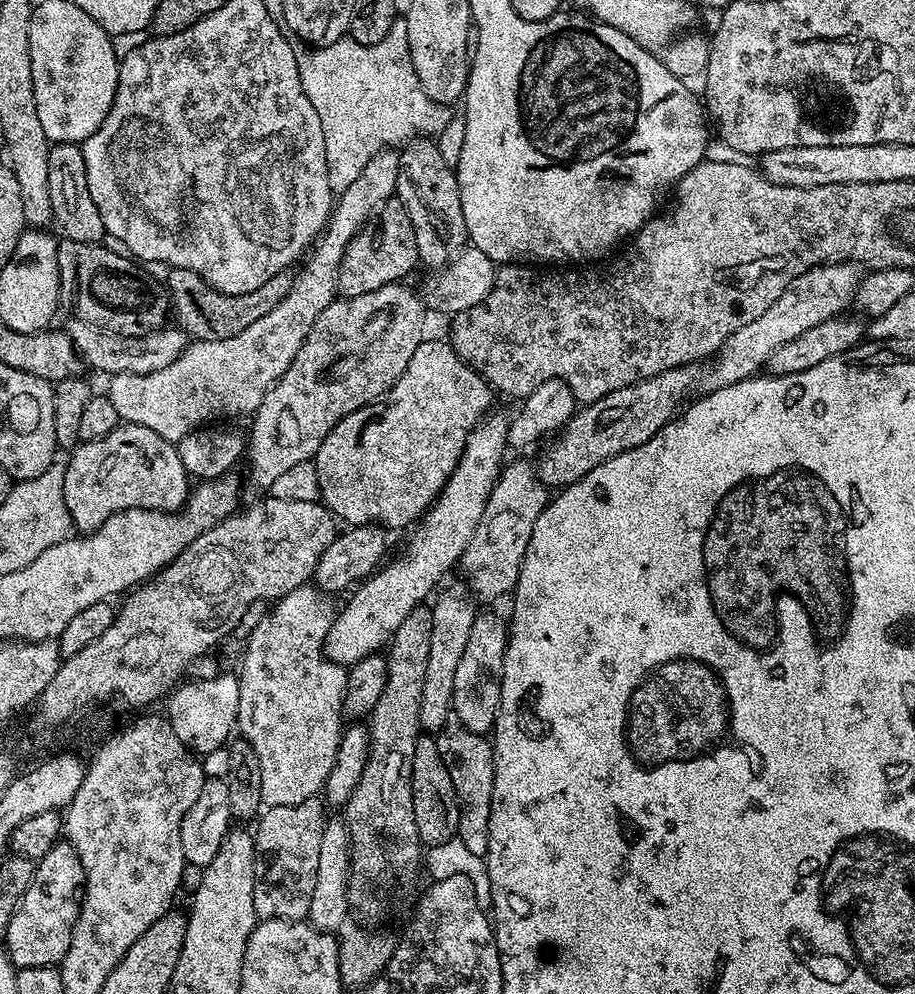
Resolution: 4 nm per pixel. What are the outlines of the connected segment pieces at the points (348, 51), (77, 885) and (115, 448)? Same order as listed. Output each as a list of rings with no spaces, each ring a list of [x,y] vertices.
[[[397,18],[390,34],[386,34],[386,38],[374,46],[362,46],[345,38],[325,48],[308,46],[303,50],[296,53],[298,74],[302,78],[302,90],[306,98],[310,98],[310,106],[318,110],[318,118],[322,122],[322,134],[326,138],[326,166],[333,193],[344,192],[346,186],[350,186],[350,182],[362,174],[374,154],[399,149],[419,136],[435,137],[435,132],[447,126],[449,109],[431,100],[420,85],[418,74],[412,69],[410,42],[403,19]]]
[[[57,842],[36,864],[36,873],[20,907],[14,918],[10,918],[10,926],[2,933],[8,957],[17,969],[59,965],[66,950],[70,950],[70,938],[82,903],[78,893],[83,887],[84,871],[76,851],[67,842]]]
[[[141,424],[116,425],[110,434],[96,440],[86,440],[71,449],[69,460],[64,469],[64,501],[72,519],[72,527],[77,533],[92,532],[106,518],[131,508],[153,508],[159,512],[175,512],[184,507],[190,491],[190,477],[178,458],[178,450],[173,441],[154,434]]]

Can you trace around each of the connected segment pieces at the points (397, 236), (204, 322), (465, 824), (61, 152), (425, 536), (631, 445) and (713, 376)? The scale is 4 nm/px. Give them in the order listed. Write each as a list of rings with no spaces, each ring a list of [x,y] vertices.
[[[403,206],[392,207],[385,207],[375,223],[365,227],[350,242],[338,270],[336,287],[341,297],[370,294],[370,290],[403,281],[408,278],[404,276],[411,274],[412,267],[417,267],[420,255],[410,214],[406,214]]]
[[[173,268],[167,274],[166,292],[170,297],[170,312],[174,317],[175,327],[181,328],[193,341],[221,340],[234,338],[234,334],[242,334],[246,326],[254,326],[258,318],[266,318],[266,314],[270,314],[270,310],[274,310],[274,306],[278,306],[278,302],[282,302],[286,294],[290,294],[294,279],[291,271],[280,272],[270,278],[270,282],[262,282],[258,290],[250,290],[250,294],[227,296],[217,288],[205,284],[203,278],[190,270]]]
[[[459,722],[445,724],[439,732],[435,733],[435,737],[438,754],[442,754],[446,762],[446,770],[450,770],[450,782],[454,782],[454,790],[458,794],[460,803],[457,837],[467,846],[470,854],[487,857],[490,842],[490,806],[496,773],[493,741],[487,735],[466,730],[466,726]]]
[[[53,143],[49,150],[49,190],[53,206],[55,227],[60,227],[59,235],[66,240],[98,244],[105,239],[102,214],[90,198],[90,186],[86,182],[84,151],[79,143]]]
[[[489,414],[468,436],[458,466],[440,491],[436,503],[415,525],[416,533],[409,538],[404,553],[393,564],[385,563],[373,572],[347,597],[349,600],[345,602],[344,608],[342,604],[337,611],[324,643],[324,654],[329,660],[351,666],[370,654],[380,652],[391,641],[398,626],[406,622],[408,615],[421,607],[428,595],[431,597],[437,591],[436,583],[451,568],[455,569],[459,565],[460,555],[466,550],[470,538],[474,538],[474,530],[482,518],[482,510],[486,510],[492,487],[495,486],[505,463],[504,452],[509,451],[509,423],[507,415],[504,417]]]
[[[683,364],[583,405],[564,425],[562,435],[556,438],[561,440],[553,439],[553,444],[538,459],[536,472],[540,480],[552,490],[566,488],[590,474],[594,466],[602,466],[602,462],[650,442],[650,438],[672,421],[685,403],[684,395],[696,380],[696,370],[693,365]]]
[[[847,262],[818,264],[794,278],[794,282],[790,282],[790,286],[780,295],[778,302],[774,302],[774,306],[766,310],[766,314],[758,314],[754,322],[746,322],[742,330],[726,338],[726,342],[711,361],[712,369],[709,370],[703,387],[708,390],[725,388],[757,375],[767,365],[770,354],[778,350],[778,346],[798,338],[798,334],[818,326],[818,322],[833,320],[835,316],[841,315],[845,311],[844,307],[855,301],[861,279],[861,265]]]

